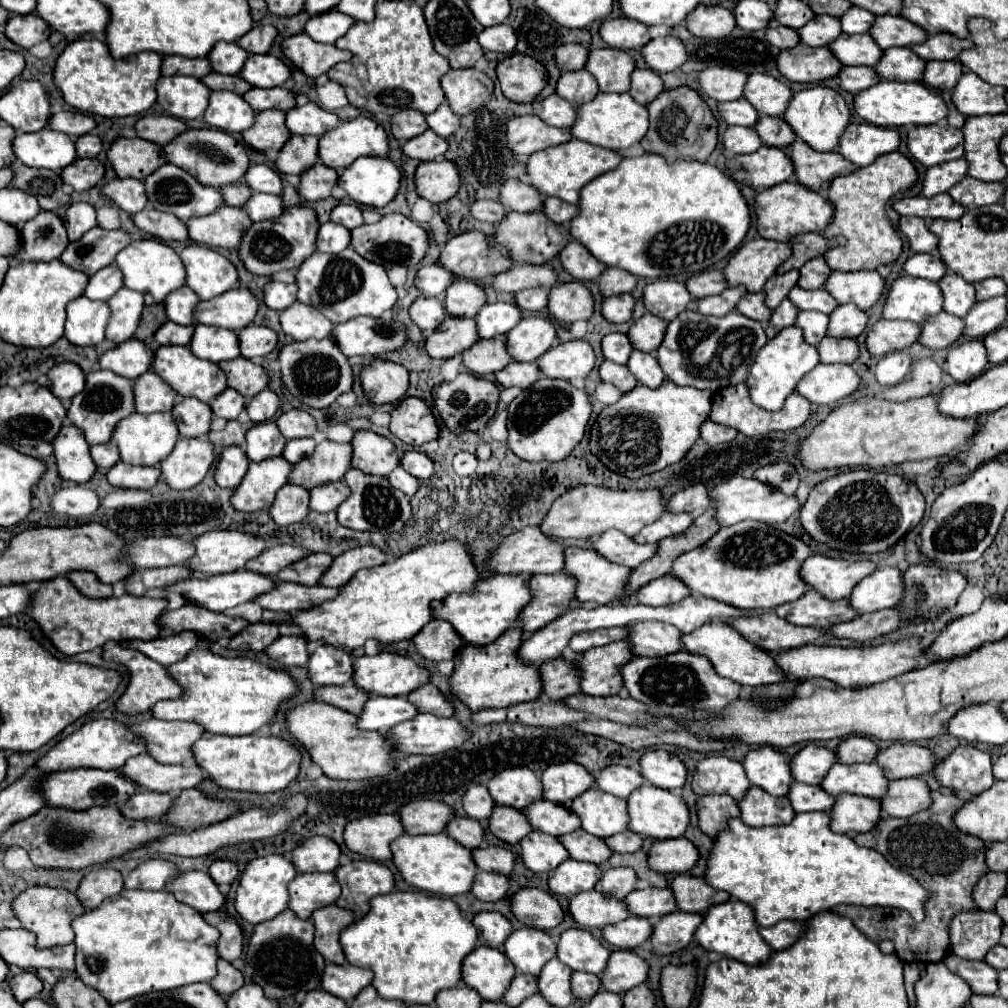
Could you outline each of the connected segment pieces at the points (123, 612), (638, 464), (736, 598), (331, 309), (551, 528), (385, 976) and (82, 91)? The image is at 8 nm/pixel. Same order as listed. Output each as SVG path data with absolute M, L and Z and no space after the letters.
M55 577L51 581L41 583L41 589L33 595L31 609L27 611L43 629L43 633L53 641L53 645L63 655L77 655L83 651L91 651L103 647L107 641L151 641L163 635L159 625L161 613L167 609L167 599L151 599L151 597L135 597L121 595L109 599L91 599L83 597L75 585L67 577Z
M669 379L657 389L637 385L597 415L591 427L589 449L607 469L637 479L677 463L699 437L699 425L709 417L709 411L711 391L677 387Z
M741 521L723 527L705 545L679 555L671 575L679 577L693 593L723 593L705 595L741 609L773 609L799 599L809 585L799 577L803 561L811 549L801 539L775 529L769 523Z
M347 247L339 255L315 251L297 269L295 283L299 287L297 301L319 309L335 325L345 323L359 315L381 317L397 301L397 293L387 277L387 271L381 265L363 259L351 247Z
M579 485L565 495L561 495L549 509L545 521L541 523L543 533L549 533L555 539L581 539L595 537L607 529L619 529L629 537L635 537L645 525L651 525L667 511L667 503L659 497L657 489L647 491L617 491L603 489L597 485Z
M423 891L377 895L369 901L369 913L343 929L341 947L347 963L373 971L373 987L383 999L429 1005L435 993L461 981L461 961L475 949L477 929L461 917L451 899Z
M77 39L69 43L57 57L53 69L53 81L65 103L73 109L101 117L127 117L147 111L155 99L155 83L161 77L159 53L137 53L125 59L113 59L103 41Z

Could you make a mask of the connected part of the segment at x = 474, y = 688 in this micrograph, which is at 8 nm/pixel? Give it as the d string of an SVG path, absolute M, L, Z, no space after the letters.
M519 625L507 629L495 643L491 645L465 645L455 655L455 673L451 675L453 693L469 707L469 709L489 709L489 707L509 707L515 703L537 699L543 689L539 685L539 667L531 663L521 663L517 653L523 643L523 629Z

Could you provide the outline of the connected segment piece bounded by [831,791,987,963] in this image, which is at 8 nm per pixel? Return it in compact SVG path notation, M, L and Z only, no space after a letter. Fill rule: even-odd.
M931 791L931 807L907 817L907 819L879 819L877 825L867 833L855 833L853 841L857 845L869 847L879 851L891 865L911 873L927 891L929 899L925 905L925 921L917 923L907 911L899 909L885 909L885 907L871 907L871 909L855 909L851 905L839 905L839 909L831 909L837 915L849 917L855 927L865 933L875 943L885 939L893 941L895 955L909 963L909 961L925 961L927 963L941 961L949 953L949 935L947 925L955 913L977 909L971 901L971 889L979 881L985 867L985 849L987 845L971 835L957 831L953 825L953 815L965 803L955 795L943 795L939 791ZM931 867L931 873L925 869Z

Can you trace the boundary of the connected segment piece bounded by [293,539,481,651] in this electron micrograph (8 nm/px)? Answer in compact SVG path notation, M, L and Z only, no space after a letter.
M431 541L385 565L357 571L355 577L341 587L339 597L309 611L295 613L293 623L303 629L307 641L323 639L325 643L349 651L363 647L367 639L381 643L411 641L415 633L431 621L431 603L443 601L449 593L471 593L479 581L481 575L463 541Z

